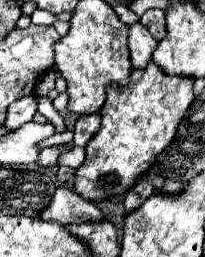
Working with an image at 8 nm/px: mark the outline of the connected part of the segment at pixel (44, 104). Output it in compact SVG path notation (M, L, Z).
M37 97L37 103L39 103L39 113L45 115L53 125L57 125L57 133L63 133L63 131L65 131L63 117L53 109L51 99L49 99L49 97Z

